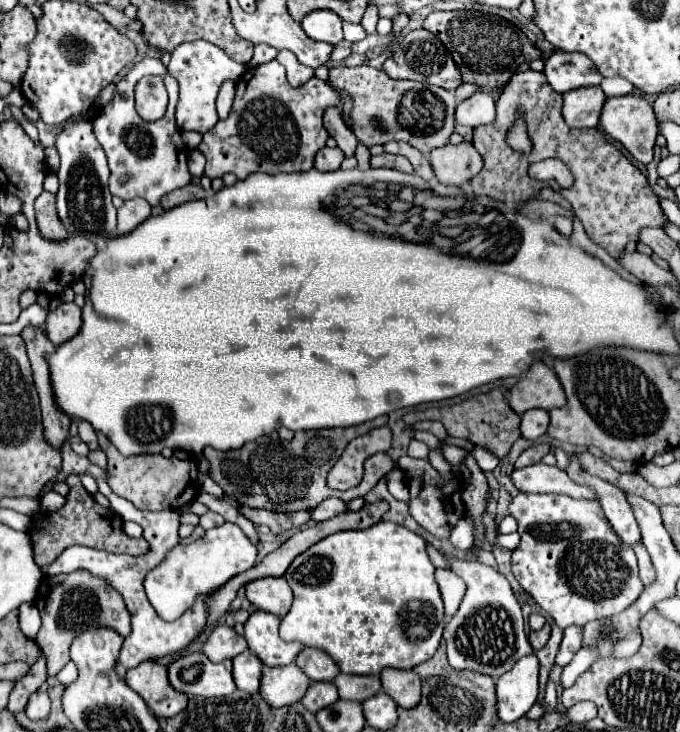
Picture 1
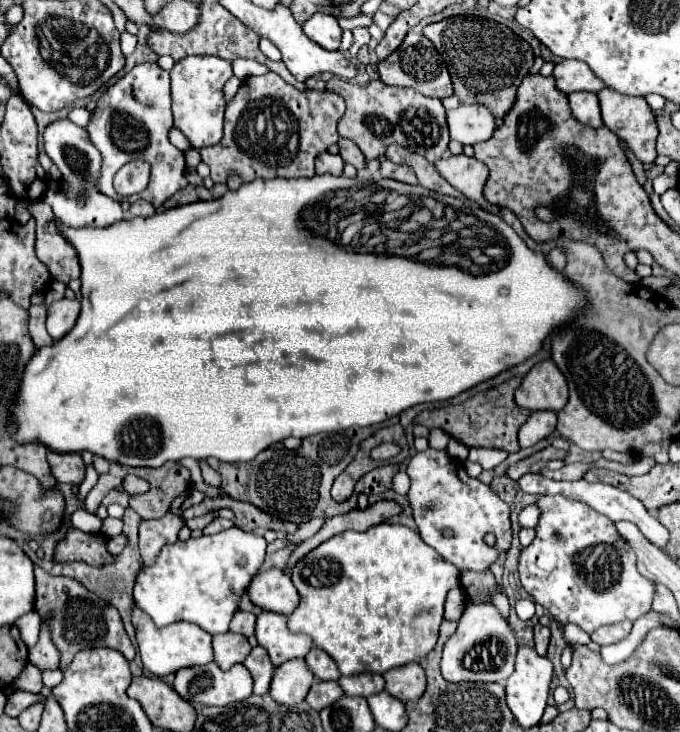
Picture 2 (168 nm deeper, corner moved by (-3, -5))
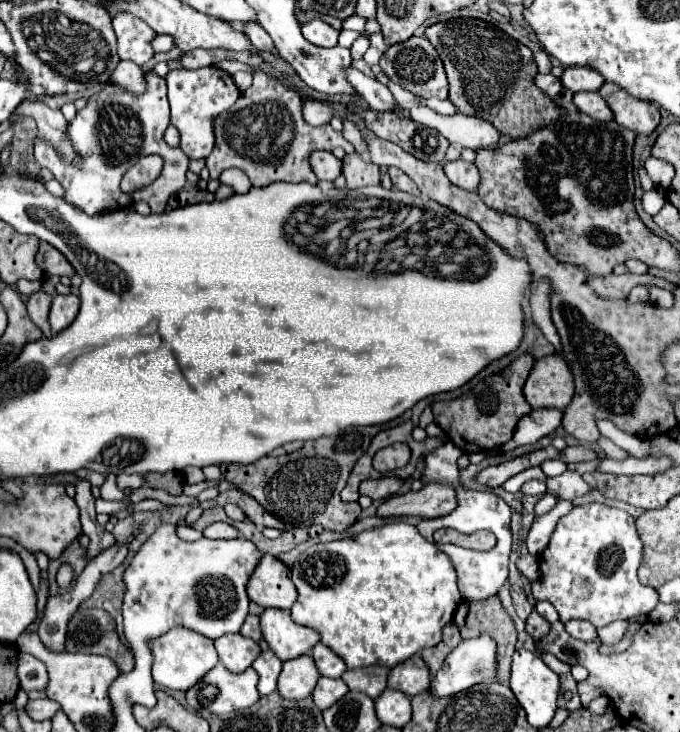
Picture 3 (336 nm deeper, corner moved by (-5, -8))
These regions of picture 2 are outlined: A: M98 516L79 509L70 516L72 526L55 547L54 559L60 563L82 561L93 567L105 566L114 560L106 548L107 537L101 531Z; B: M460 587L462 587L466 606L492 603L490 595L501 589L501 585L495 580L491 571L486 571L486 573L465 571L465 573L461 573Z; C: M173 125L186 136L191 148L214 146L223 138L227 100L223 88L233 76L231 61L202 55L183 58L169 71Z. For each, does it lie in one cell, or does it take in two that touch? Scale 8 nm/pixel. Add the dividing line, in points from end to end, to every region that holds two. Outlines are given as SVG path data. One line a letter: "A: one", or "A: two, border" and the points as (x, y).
A: two, border (71, 527), (75, 526), (89, 533), (99, 533)
B: one
C: one

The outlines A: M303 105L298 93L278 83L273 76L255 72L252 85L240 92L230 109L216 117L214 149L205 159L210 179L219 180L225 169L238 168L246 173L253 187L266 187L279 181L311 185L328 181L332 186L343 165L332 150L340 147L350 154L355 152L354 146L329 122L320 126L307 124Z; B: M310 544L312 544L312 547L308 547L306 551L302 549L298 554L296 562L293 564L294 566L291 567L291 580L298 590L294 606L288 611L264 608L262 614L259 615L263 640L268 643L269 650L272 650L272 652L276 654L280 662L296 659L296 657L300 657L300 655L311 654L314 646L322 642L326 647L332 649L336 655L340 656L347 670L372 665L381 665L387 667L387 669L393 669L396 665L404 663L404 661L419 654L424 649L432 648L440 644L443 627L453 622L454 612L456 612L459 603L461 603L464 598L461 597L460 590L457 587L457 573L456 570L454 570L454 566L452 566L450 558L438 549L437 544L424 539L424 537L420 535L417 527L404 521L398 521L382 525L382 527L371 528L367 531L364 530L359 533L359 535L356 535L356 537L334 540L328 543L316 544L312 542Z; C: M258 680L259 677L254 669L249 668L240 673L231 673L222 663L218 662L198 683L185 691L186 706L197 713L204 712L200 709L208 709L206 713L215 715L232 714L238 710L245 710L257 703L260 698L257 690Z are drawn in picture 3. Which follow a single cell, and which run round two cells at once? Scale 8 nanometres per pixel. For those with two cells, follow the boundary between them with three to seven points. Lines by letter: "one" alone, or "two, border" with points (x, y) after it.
A: two, border (331, 152), (316, 149), (308, 157), (309, 165), (320, 183)
B: two, border (289, 610), (290, 617), (298, 624), (312, 628), (319, 635), (320, 641)
C: one

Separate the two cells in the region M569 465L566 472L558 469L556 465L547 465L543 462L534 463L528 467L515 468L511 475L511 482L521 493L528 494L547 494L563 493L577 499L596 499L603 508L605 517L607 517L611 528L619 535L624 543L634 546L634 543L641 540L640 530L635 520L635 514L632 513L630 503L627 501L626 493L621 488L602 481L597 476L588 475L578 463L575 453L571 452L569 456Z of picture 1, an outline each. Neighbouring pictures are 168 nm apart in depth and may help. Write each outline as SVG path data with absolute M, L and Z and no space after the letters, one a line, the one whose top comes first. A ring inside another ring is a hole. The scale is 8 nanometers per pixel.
M571 452L567 466L567 476L579 485L586 485L595 493L596 500L603 508L611 528L619 535L624 543L634 546L641 540L640 530L632 513L630 503L627 501L626 493L621 488L602 481L597 476L588 475L578 463L575 453Z
M543 462L515 468L511 475L511 482L521 493L563 493L577 499L596 499L595 493L592 493L586 485L579 485L572 481L567 476L567 472L558 469L556 465L547 465Z

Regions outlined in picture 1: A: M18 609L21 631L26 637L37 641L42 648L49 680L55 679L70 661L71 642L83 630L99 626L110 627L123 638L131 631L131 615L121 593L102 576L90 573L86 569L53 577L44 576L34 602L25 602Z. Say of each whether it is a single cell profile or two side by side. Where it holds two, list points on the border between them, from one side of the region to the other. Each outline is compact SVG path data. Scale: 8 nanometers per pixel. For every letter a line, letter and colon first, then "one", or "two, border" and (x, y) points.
A: two, border (34, 602), (33, 604), (38, 609), (41, 620), (34, 639)

